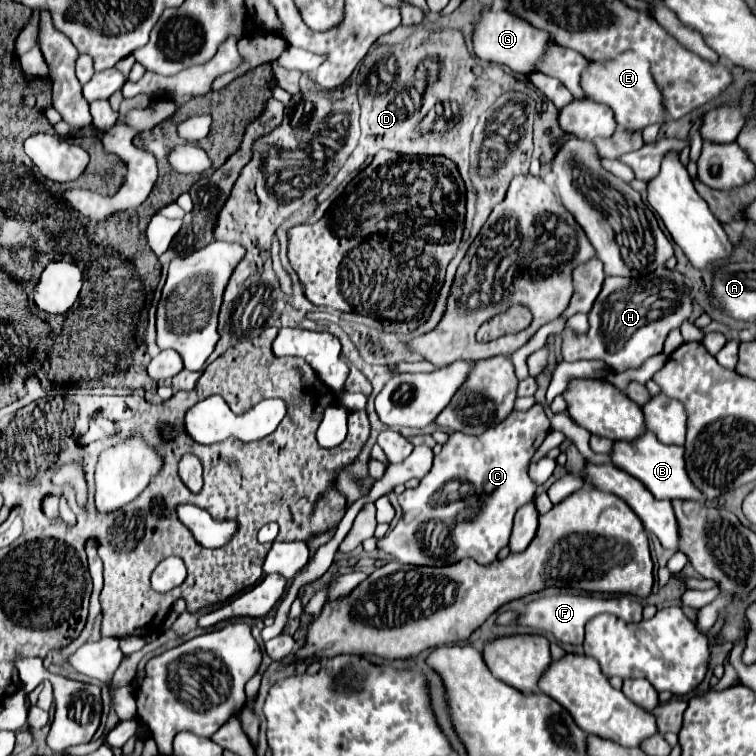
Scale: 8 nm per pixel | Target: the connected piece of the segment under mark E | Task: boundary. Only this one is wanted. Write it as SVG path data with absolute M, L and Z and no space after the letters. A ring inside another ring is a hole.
M626 52L608 64L592 62L588 66L588 72L584 72L582 80L584 80L588 96L594 102L610 106L614 110L614 118L618 126L622 126L628 132L644 130L650 124L662 126L670 120L664 106L664 96L652 78L648 60L636 56L634 52Z

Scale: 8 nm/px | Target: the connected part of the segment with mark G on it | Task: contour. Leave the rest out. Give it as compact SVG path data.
M486 12L476 26L474 32L474 54L488 62L498 62L508 66L510 70L518 74L534 74L538 72L538 62L548 52L548 32L540 32L532 28L526 20L518 20L516 16L510 16L510 12Z

